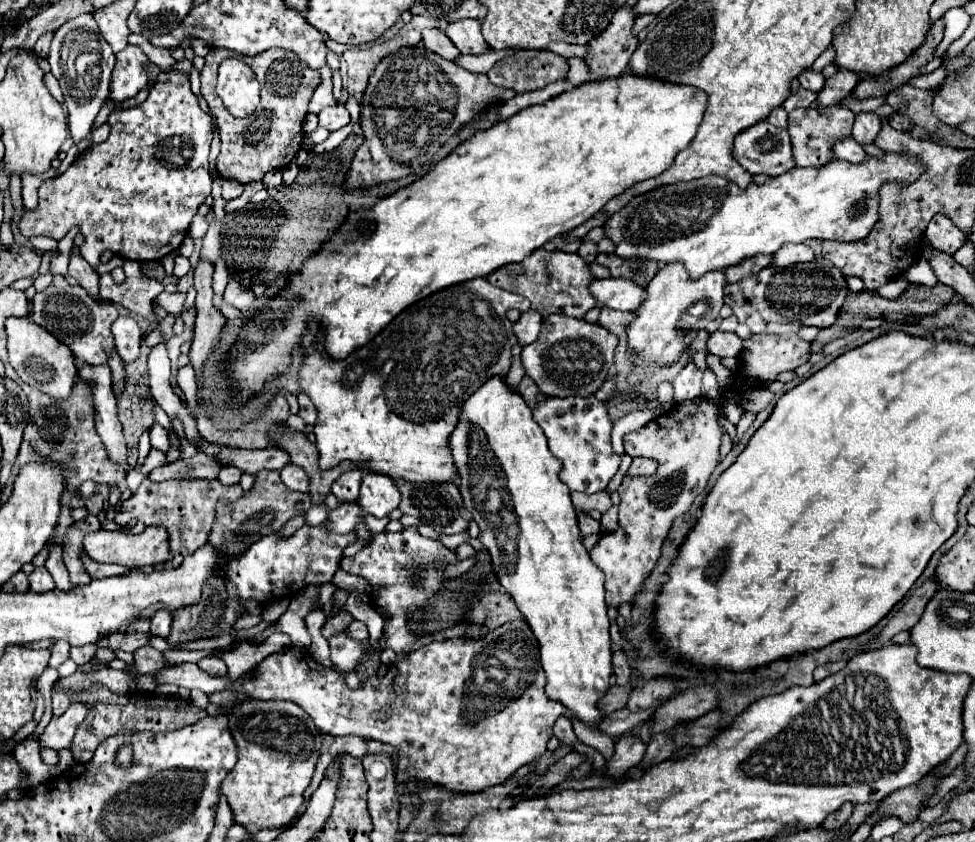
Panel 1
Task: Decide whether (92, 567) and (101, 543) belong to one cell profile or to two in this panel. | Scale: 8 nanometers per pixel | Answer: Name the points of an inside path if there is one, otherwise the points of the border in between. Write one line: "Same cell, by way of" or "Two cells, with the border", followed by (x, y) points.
Two cells, with the border (84, 552), (87, 552), (87, 555), (97, 563), (117, 564), (120, 566), (131, 568), (132, 570)

